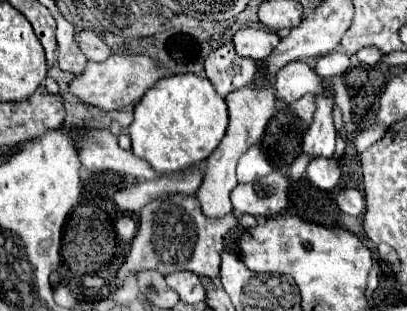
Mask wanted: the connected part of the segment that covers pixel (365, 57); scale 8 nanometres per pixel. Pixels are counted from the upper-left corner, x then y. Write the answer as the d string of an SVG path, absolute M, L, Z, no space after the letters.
M369 46L369 48L361 48L361 50L359 50L355 56L357 56L357 60L359 60L361 64L377 64L377 62L381 60L383 52L381 52L379 48Z

